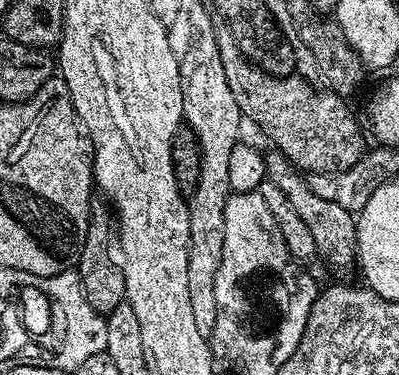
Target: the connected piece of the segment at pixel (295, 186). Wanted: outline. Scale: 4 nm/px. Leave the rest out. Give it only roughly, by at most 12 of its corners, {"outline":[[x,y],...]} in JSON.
{"outline":[[267,150],[265,178],[308,225],[320,259],[355,270],[352,212],[316,197],[281,151]]}

